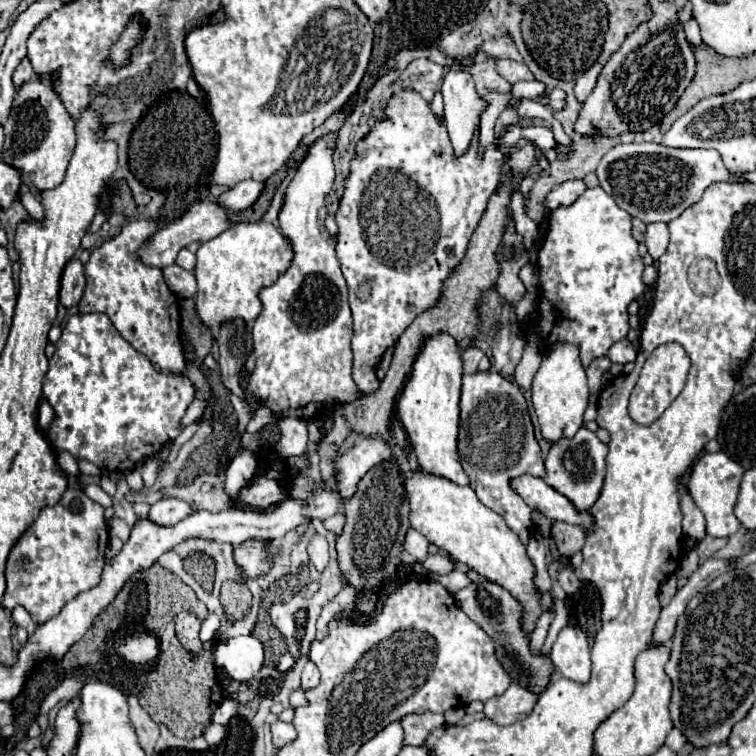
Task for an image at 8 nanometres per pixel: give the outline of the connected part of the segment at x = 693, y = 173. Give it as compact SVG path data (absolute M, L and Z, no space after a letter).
M630 143L610 149L598 169L600 187L632 217L642 219L646 225L680 217L690 205L700 201L704 189L712 183L744 183L734 177L722 163L718 151L712 149L672 149L658 143Z

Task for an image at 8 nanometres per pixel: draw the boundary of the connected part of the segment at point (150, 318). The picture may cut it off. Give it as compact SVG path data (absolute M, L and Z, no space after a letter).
M134 219L114 239L104 241L86 265L86 291L80 301L80 313L104 313L118 333L142 355L150 359L156 371L164 375L184 375L186 359L180 341L178 299L166 287L162 269L152 269L136 259L140 243L152 237L156 223Z

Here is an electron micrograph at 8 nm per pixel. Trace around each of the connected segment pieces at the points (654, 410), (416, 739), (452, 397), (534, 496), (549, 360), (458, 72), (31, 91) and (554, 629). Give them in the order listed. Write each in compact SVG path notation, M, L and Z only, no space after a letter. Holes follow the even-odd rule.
M666 343L666 345L660 345L652 351L652 355L646 359L644 369L640 373L640 379L638 379L638 383L636 383L636 387L630 395L628 413L636 423L652 425L672 405L672 401L684 389L684 383L686 383L686 377L688 377L686 363L688 363L688 353L678 343ZM682 367L686 367L686 369L680 371Z
M410 713L402 719L404 727L404 743L406 745L424 745L424 739L430 735L432 729L444 725L442 713Z
M434 335L424 341L424 349L414 361L412 373L398 397L398 417L406 429L418 467L424 473L444 477L456 485L470 485L458 455L458 417L460 417L460 381L462 359L460 347L450 335Z
M520 475L512 479L510 487L528 503L530 509L544 513L552 521L576 523L584 529L592 525L592 517L588 515L588 511L582 511L582 513L574 511L568 499L564 499L564 495L560 495L558 491L552 491L552 487L548 487L540 477Z
M556 345L550 347L544 355L544 361L534 375L532 383L532 405L538 415L542 437L554 445L558 439L566 437L572 439L576 431L582 427L582 415L588 407L588 385L586 385L586 373L578 357L576 345Z
M452 69L444 75L442 95L444 95L444 119L446 119L448 135L456 155L462 155L468 149L468 143L472 141L472 131L476 131L476 127L480 125L480 113L484 111L486 101L476 93L474 79L466 69Z
M30 81L24 83L14 101L8 121L4 123L4 147L2 147L2 163L18 169L22 177L28 177L34 191L40 195L42 191L54 189L64 181L68 163L72 159L76 147L76 129L74 121L60 103L56 91L52 91L50 81Z
M558 607L558 613L556 613L556 617L554 617L554 621L552 621L552 625L550 625L550 629L548 629L548 637L546 637L546 641L544 641L544 647L542 647L542 655L544 657L548 657L550 655L550 649L552 649L552 643L556 641L556 635L558 635L558 631L562 629L562 627L566 627L568 625L568 613L566 613L566 609L562 607Z

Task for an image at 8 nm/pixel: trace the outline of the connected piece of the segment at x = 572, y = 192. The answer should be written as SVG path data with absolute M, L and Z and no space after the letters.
M572 179L572 181L564 181L562 185L558 185L554 191L550 191L546 195L546 201L544 201L544 207L548 211L554 211L556 207L566 207L566 205L572 205L584 191L586 191L586 183L584 179Z

